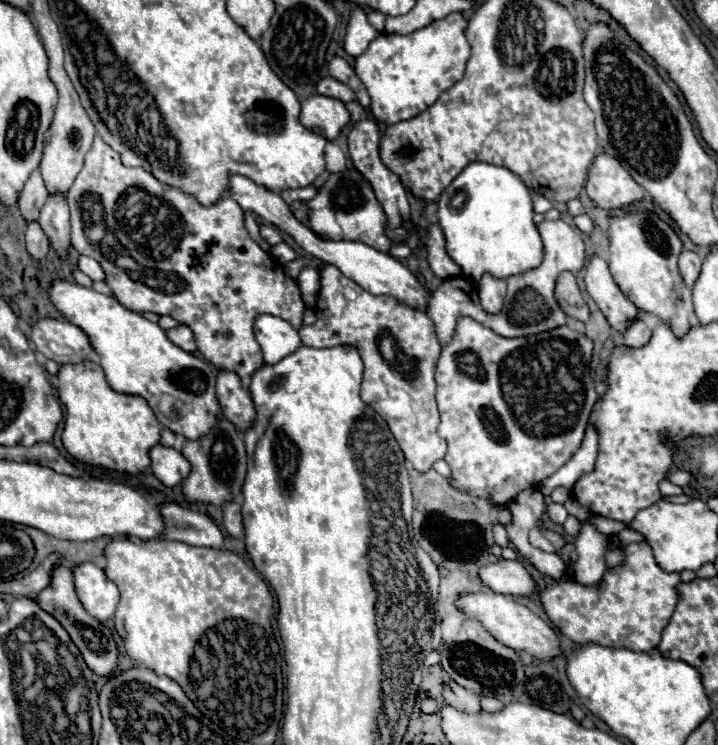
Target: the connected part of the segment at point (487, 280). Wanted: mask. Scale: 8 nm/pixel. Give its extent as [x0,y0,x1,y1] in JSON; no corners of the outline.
[478,275,506,313]

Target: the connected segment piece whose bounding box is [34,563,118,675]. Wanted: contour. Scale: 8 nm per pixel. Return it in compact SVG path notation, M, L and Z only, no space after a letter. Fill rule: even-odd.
M56 563L56 567L52 569L52 579L48 583L48 587L44 587L44 591L40 591L34 601L40 605L40 609L44 609L46 613L50 613L70 635L70 639L74 641L74 645L80 649L86 665L96 673L96 675L110 675L116 669L116 661L118 661L118 651L116 651L116 643L112 639L112 633L108 627L104 627L98 619L94 619L92 615L88 615L74 591L74 579L72 579L72 571L68 565L64 563Z

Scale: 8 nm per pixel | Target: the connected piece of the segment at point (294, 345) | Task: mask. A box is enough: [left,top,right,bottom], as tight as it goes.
[254,315,302,363]

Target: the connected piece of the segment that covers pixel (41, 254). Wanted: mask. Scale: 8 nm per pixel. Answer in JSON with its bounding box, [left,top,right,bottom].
[26,221,50,259]

